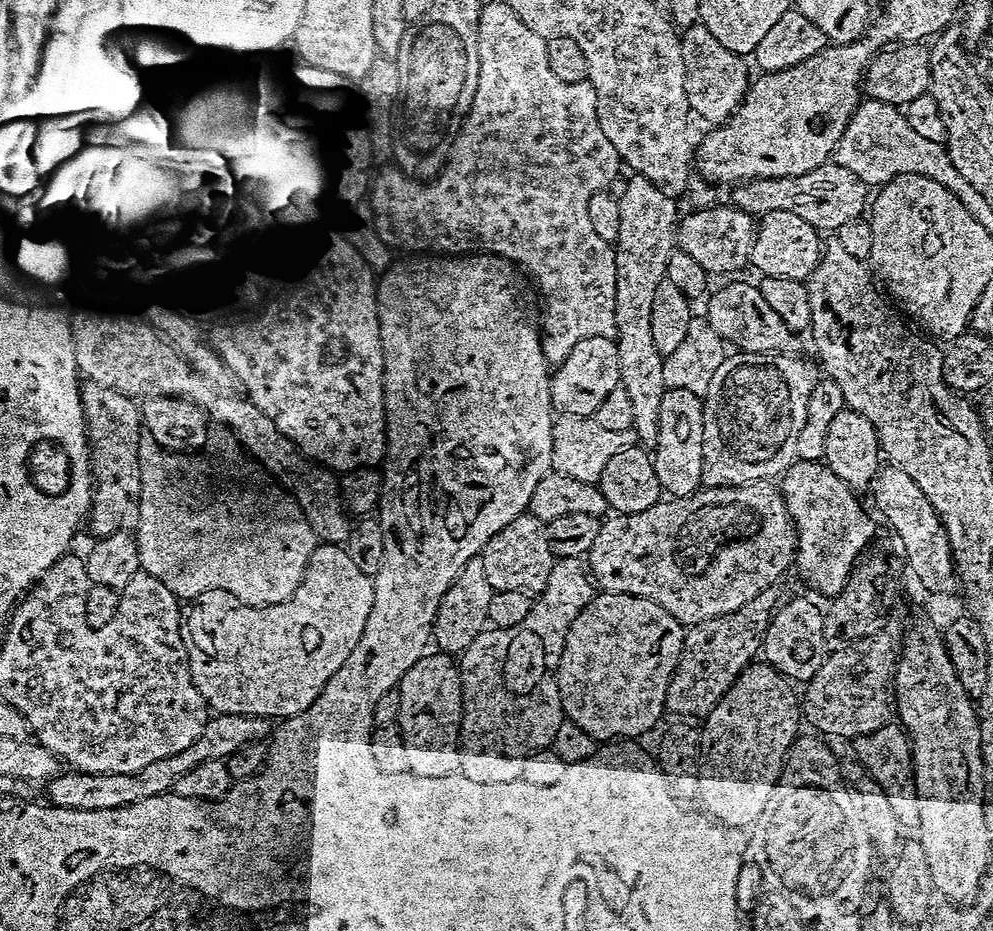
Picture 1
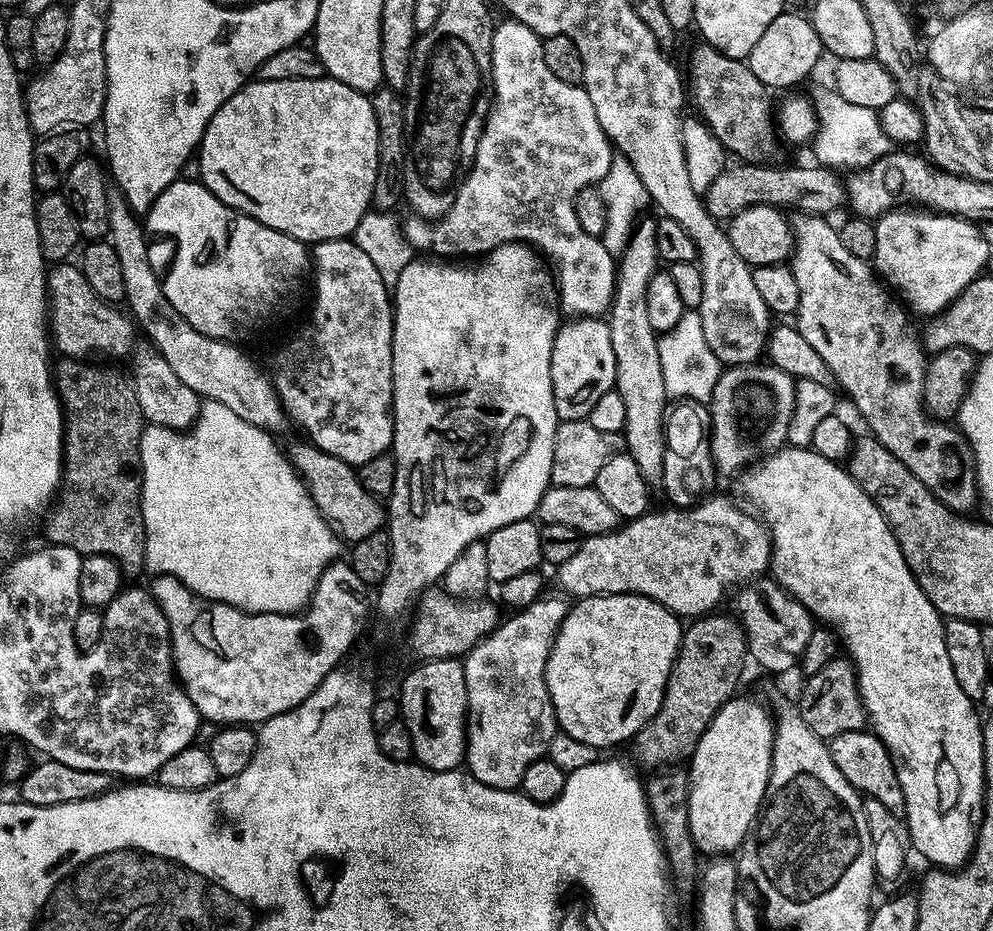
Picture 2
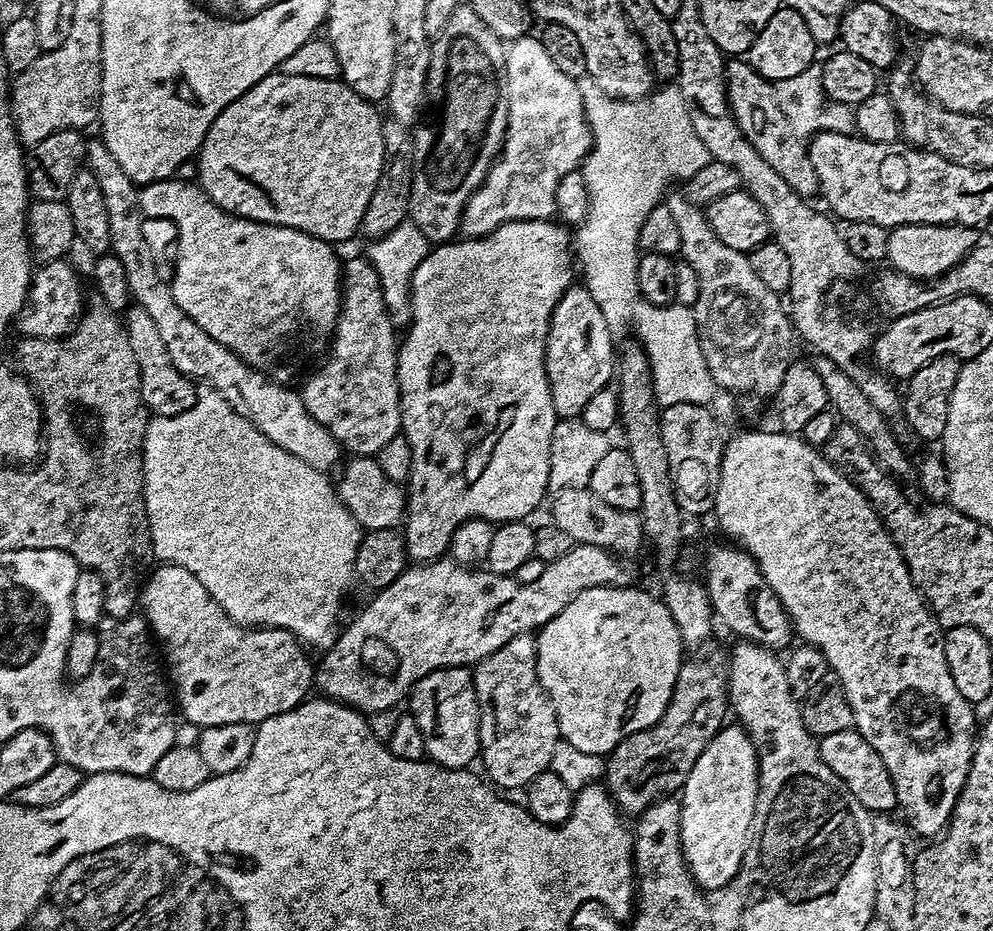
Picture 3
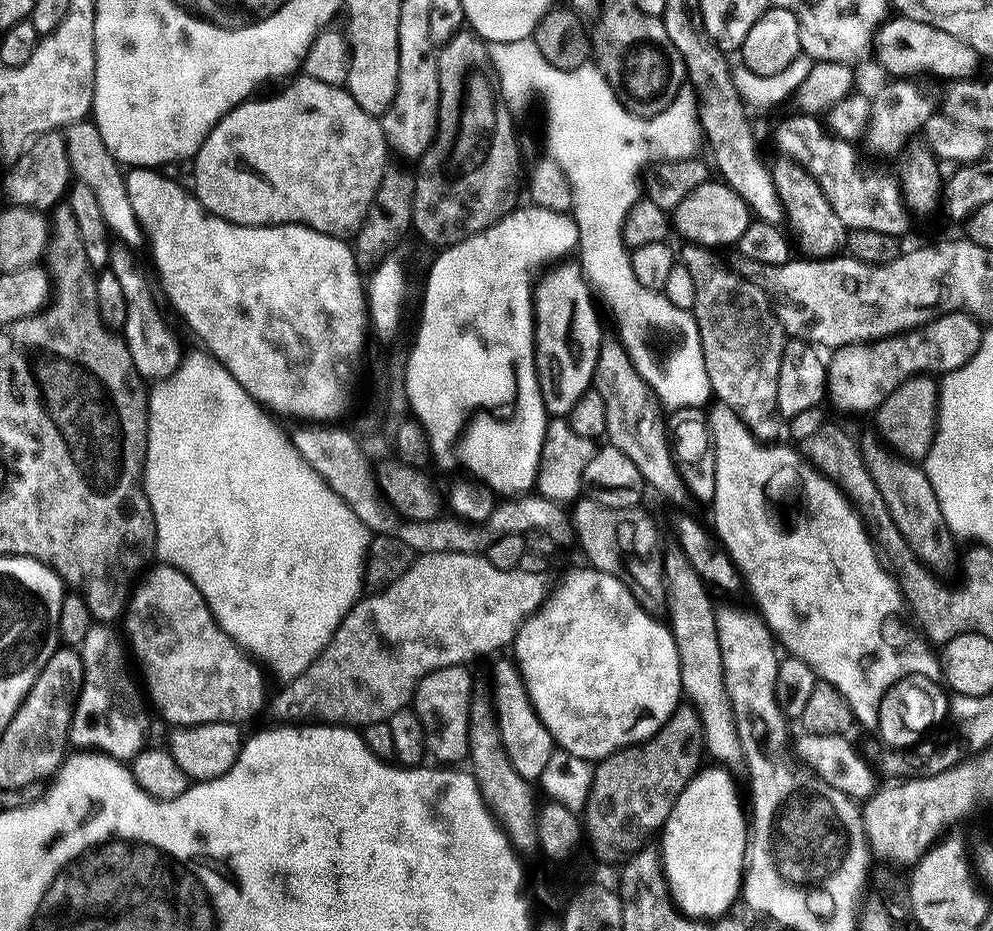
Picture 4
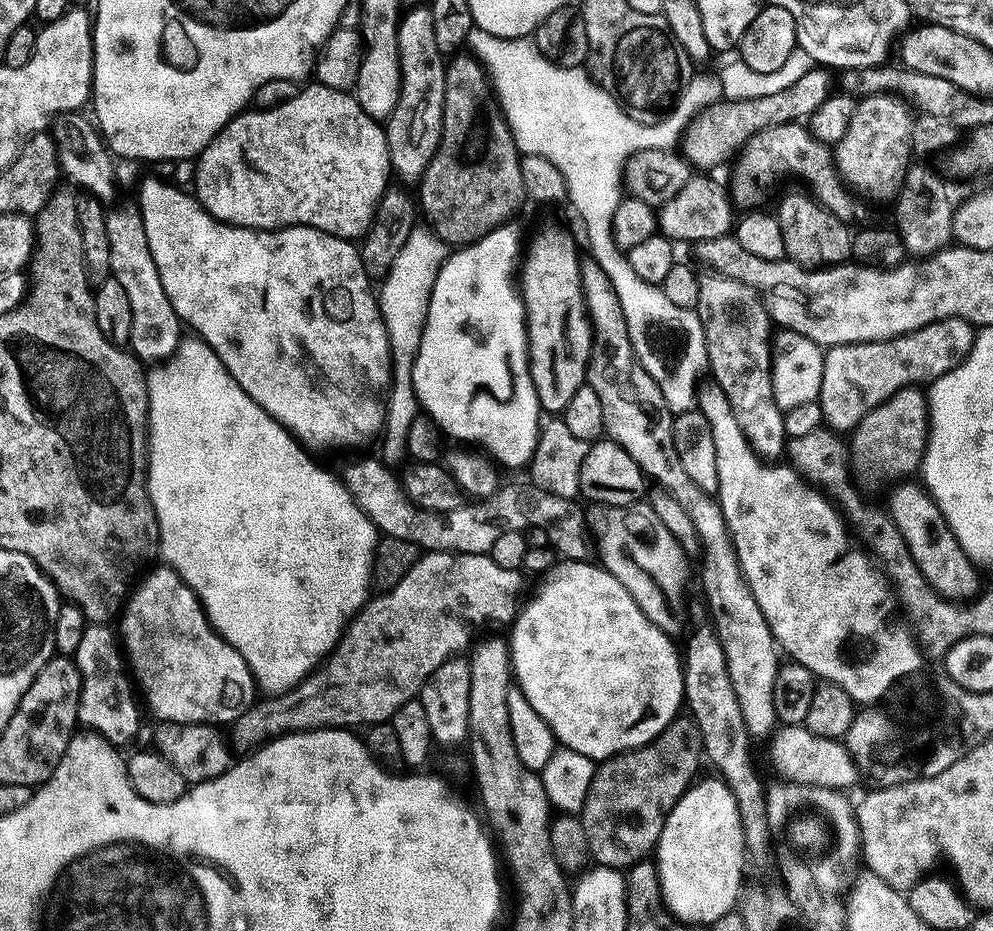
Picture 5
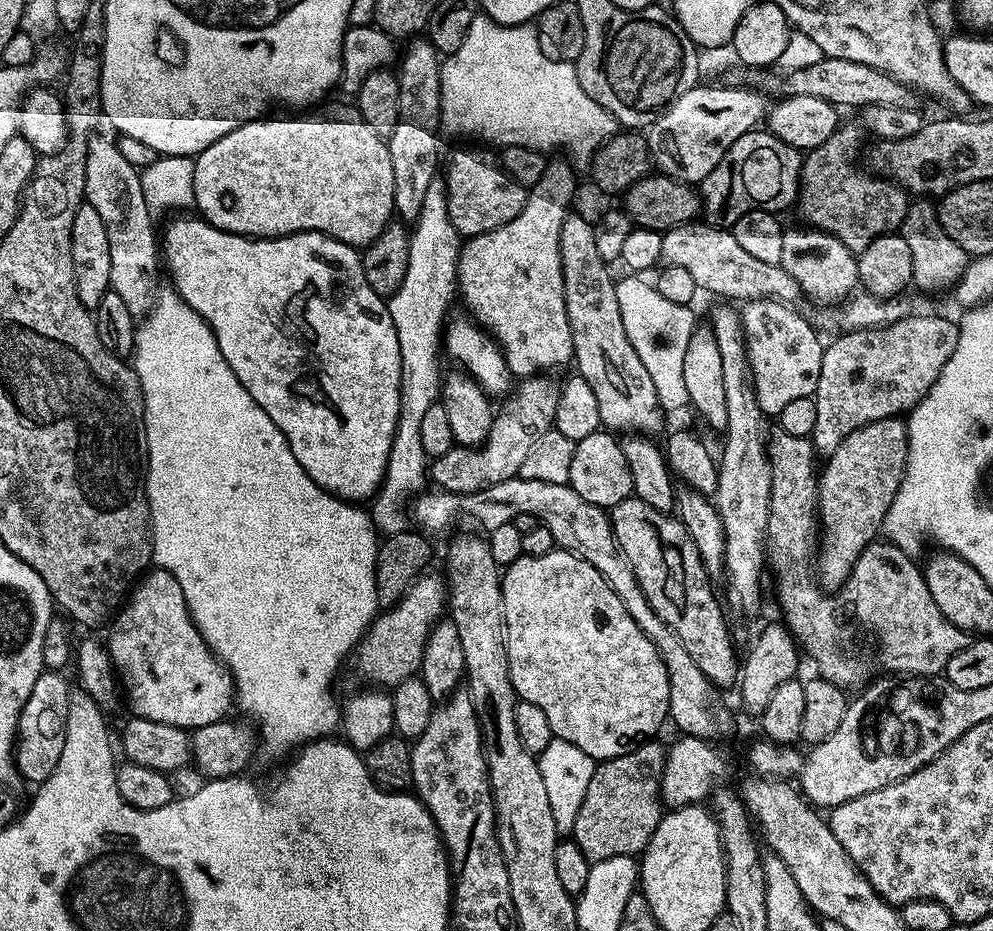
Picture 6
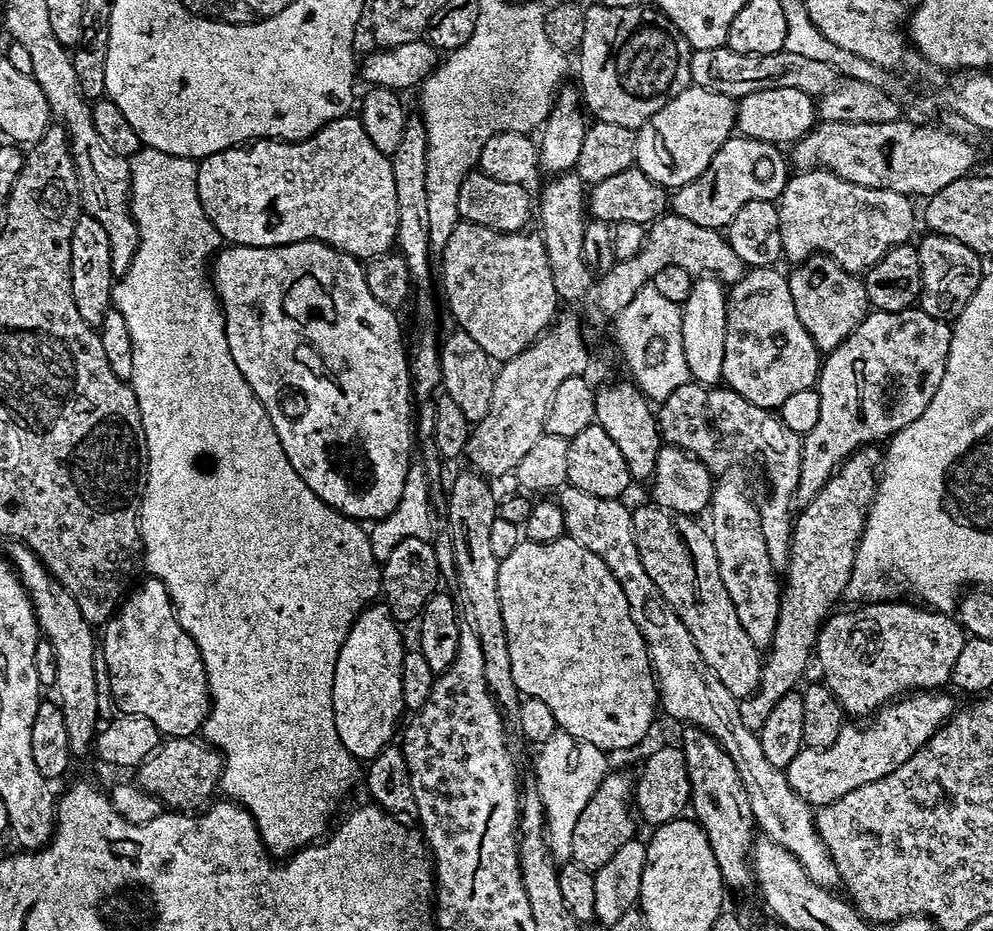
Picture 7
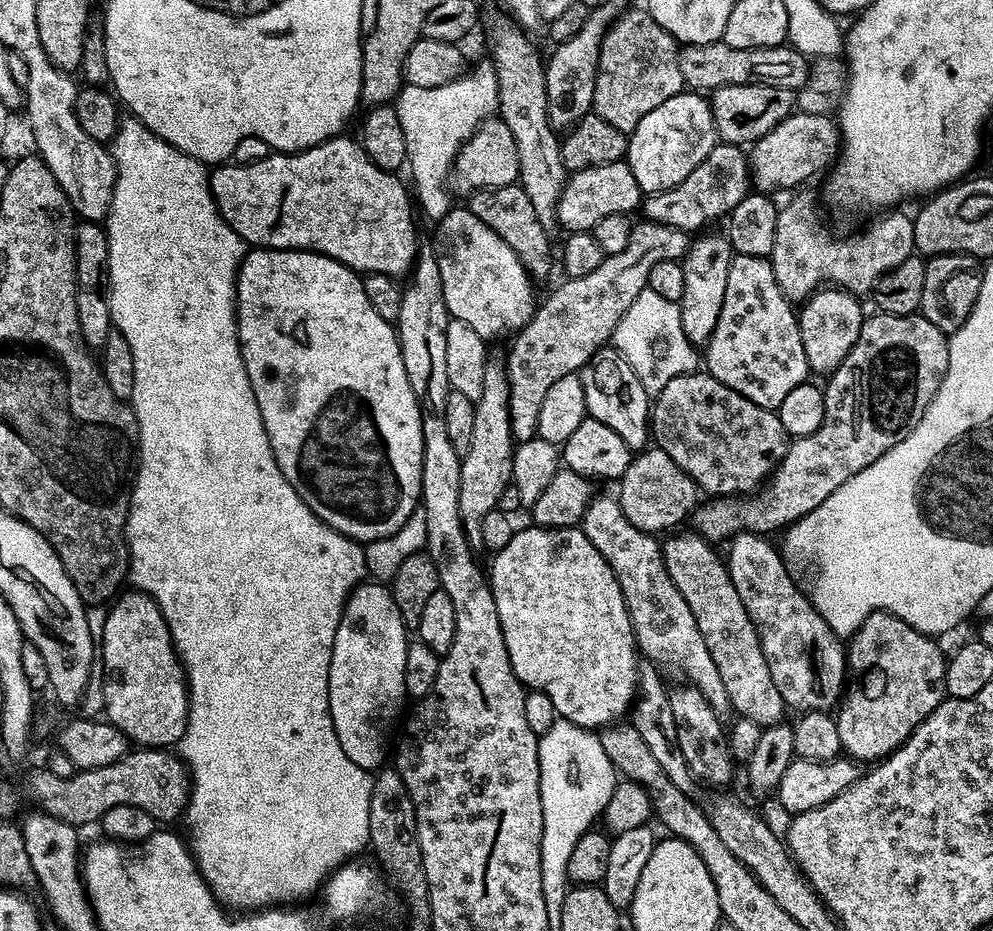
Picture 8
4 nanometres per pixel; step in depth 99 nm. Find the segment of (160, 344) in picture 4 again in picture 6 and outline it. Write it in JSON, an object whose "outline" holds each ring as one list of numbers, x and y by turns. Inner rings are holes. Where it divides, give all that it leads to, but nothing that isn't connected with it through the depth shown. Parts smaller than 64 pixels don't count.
{"outline":[[101,134,89,138,89,153,86,154,86,186,84,198,86,203,98,210,102,223,106,226,106,239,110,241,110,288,111,291,122,294,122,302,130,310,133,318,147,316,152,301,157,295,156,260,158,264,158,228,152,225,154,213,146,206,146,198,142,194,140,172,133,161,122,155,115,139,107,140]]}

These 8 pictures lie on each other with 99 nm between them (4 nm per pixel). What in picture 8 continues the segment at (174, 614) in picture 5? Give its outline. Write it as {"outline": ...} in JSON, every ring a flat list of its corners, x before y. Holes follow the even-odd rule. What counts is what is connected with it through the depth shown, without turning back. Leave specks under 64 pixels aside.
{"outline":[[135,590,126,592,111,601,106,611,106,622,102,626,102,638,98,642,99,659,104,659,103,715,109,724,122,730,122,734,133,745,168,750,179,745,188,721,188,682,184,675,184,665,176,655,166,618,162,618,162,610,154,598]]}

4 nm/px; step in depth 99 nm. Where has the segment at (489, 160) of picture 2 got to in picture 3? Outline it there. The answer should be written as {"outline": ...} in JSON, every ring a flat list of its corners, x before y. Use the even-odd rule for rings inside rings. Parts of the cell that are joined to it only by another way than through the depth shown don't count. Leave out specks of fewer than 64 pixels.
{"outline":[[522,35,507,45,504,79,508,86,508,129,488,177,464,207,460,232,468,238,488,236,498,226,515,220,551,221,556,216,558,182,583,165,592,146,580,84,554,66,544,44,535,35],[520,104,528,108,532,104,532,108,536,108,530,112,534,118,528,116,528,126,534,134,522,138,514,136,520,122]]}

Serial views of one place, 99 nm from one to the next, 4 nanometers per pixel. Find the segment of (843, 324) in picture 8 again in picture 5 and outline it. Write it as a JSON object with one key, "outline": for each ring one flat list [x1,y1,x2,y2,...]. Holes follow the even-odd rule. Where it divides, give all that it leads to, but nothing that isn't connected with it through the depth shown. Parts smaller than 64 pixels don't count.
{"outline":[[800,192,794,196,782,197,780,205,774,208,778,226,782,226,782,242,786,242,785,257,813,270,845,263,852,255,853,229,848,229,849,225,824,207,819,200]]}

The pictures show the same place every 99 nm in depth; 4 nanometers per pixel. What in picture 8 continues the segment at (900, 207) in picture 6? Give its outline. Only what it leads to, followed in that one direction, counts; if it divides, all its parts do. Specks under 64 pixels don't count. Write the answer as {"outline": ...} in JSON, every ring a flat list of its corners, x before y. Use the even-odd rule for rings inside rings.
{"outline":[[800,190,795,193,796,196,788,205,781,207,776,213,776,225,774,226,774,246,770,253,774,278,778,278,778,286,782,294,790,302,803,302,821,286,835,286,843,288,845,292,853,294,871,293,876,287,876,283,894,266,906,262,916,252,916,243,914,242,913,217,907,216,904,210,888,210,873,222,869,228,861,230,857,236,848,236,843,240,840,236,835,236,830,229,824,228,820,221,820,216,816,213,816,200,810,193]]}

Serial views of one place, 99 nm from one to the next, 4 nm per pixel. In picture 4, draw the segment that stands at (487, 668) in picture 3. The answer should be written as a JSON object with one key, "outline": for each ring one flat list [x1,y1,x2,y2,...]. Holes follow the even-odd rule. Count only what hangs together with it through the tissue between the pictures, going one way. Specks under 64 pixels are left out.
{"outline":[[511,659,500,660,492,668,492,696,490,704,496,715,496,726,500,731,502,746,514,770,529,782,539,781,546,762,550,762,554,751,554,741,550,730,540,721,532,699,528,697,528,687,520,675,519,667]]}

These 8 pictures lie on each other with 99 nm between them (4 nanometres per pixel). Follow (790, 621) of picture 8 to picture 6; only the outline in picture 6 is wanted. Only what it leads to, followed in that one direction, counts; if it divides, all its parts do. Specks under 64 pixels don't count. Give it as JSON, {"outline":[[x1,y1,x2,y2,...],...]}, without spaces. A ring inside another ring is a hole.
{"outline":[[724,302,721,305,721,308,713,310,710,321,712,333,718,342,718,350,722,353,722,386,726,389,726,426,722,429,724,453,719,453,718,456,720,473,714,503,722,518,726,538,723,575,728,576,728,588,732,591,733,598,746,611,752,612,760,604,760,571,763,568,765,571,766,568,766,533,772,489,772,463,768,461,770,420,761,410,756,397,756,387,752,384,752,367,748,361,748,347,744,341,744,327,740,321,740,313,731,303]]}

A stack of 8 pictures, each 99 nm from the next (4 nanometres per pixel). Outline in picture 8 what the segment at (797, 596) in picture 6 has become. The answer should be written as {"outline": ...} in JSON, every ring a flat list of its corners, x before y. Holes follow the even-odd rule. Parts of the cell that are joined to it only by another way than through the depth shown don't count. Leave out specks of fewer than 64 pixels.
{"outline":[[704,370,670,378,670,382,655,393,650,404,650,436,655,447,666,450,666,454,682,466,701,493,708,492,704,494,715,493,716,484,724,494,751,494,757,491,782,462,790,443,788,432,773,409,750,402,750,398,738,394,738,390,730,390,730,386,718,382,718,378],[872,612,866,622,852,633,846,644,847,675,850,683,835,709,838,738,845,757,853,761,879,762,898,751,912,737,914,730,946,699,944,683,948,662,946,652,933,637,914,630,902,618,889,612]]}

